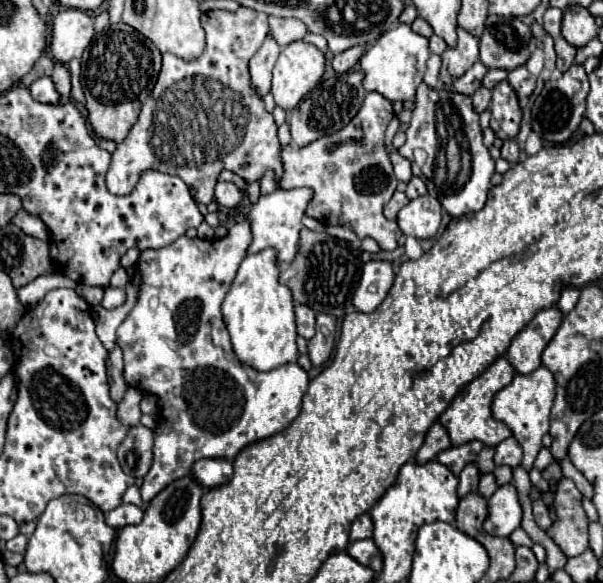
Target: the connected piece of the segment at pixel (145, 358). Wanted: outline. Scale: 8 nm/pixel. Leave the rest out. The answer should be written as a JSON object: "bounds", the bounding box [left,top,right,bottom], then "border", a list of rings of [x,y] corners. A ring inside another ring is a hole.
{"bounds":[117,221,309,505],"border":[[[241,221],[231,225],[223,239],[203,241],[199,237],[189,239],[181,235],[175,243],[171,243],[171,247],[143,251],[137,259],[137,273],[141,275],[139,297],[129,317],[119,327],[117,345],[121,347],[125,359],[125,381],[139,391],[157,395],[161,403],[163,431],[155,431],[155,459],[141,487],[145,505],[149,505],[151,499],[169,483],[189,475],[189,469],[195,461],[233,461],[247,445],[283,431],[301,411],[301,399],[307,391],[309,377],[297,363],[287,363],[269,373],[259,373],[241,363],[231,349],[221,315],[221,303],[237,275],[241,261],[247,255],[249,245],[251,229],[247,227],[247,221]]]}

